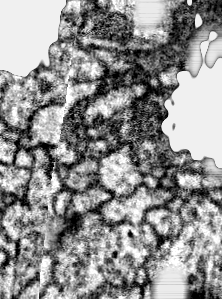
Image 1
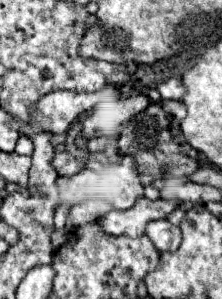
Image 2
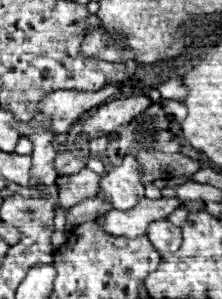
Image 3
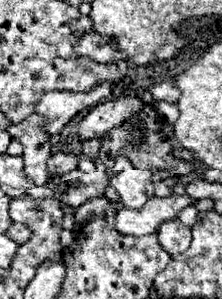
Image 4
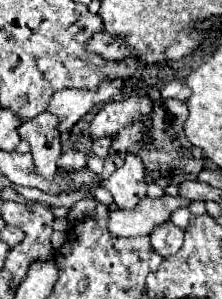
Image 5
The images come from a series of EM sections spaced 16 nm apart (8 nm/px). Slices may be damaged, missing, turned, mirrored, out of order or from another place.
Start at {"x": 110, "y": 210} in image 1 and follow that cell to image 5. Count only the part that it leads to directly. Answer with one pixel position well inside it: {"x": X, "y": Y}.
{"x": 139, "y": 222}

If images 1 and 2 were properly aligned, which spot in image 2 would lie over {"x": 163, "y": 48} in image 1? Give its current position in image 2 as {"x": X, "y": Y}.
{"x": 162, "y": 60}

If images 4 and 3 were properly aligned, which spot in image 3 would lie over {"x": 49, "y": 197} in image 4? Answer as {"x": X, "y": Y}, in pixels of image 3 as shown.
{"x": 40, "y": 198}

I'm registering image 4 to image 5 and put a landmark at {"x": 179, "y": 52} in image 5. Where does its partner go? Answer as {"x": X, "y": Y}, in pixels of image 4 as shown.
{"x": 170, "y": 53}

